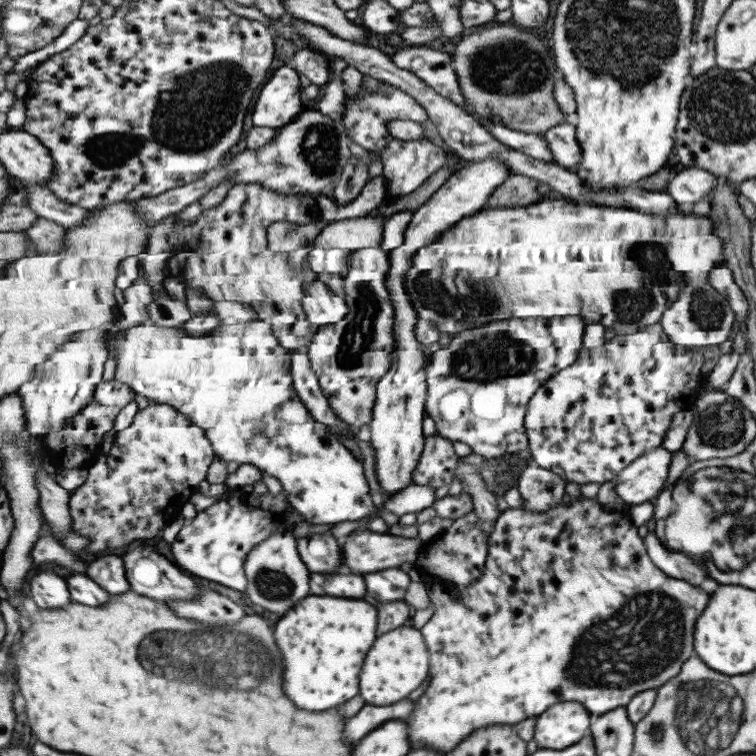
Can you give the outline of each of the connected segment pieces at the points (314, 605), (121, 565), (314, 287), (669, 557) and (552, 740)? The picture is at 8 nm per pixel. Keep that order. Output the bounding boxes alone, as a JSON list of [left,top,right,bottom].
[[274,596,377,712],[86,554,132,595],[303,280,350,328],[643,532,707,586],[534,704,592,750]]

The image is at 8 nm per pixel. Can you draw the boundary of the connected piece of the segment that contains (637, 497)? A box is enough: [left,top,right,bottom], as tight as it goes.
[614,447,672,506]

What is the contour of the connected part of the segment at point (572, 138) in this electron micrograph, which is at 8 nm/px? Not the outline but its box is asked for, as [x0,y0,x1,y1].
[545,115,583,169]

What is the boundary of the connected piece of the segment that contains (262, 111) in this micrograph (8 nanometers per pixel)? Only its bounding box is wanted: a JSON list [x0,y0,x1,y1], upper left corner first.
[252,65,307,129]

